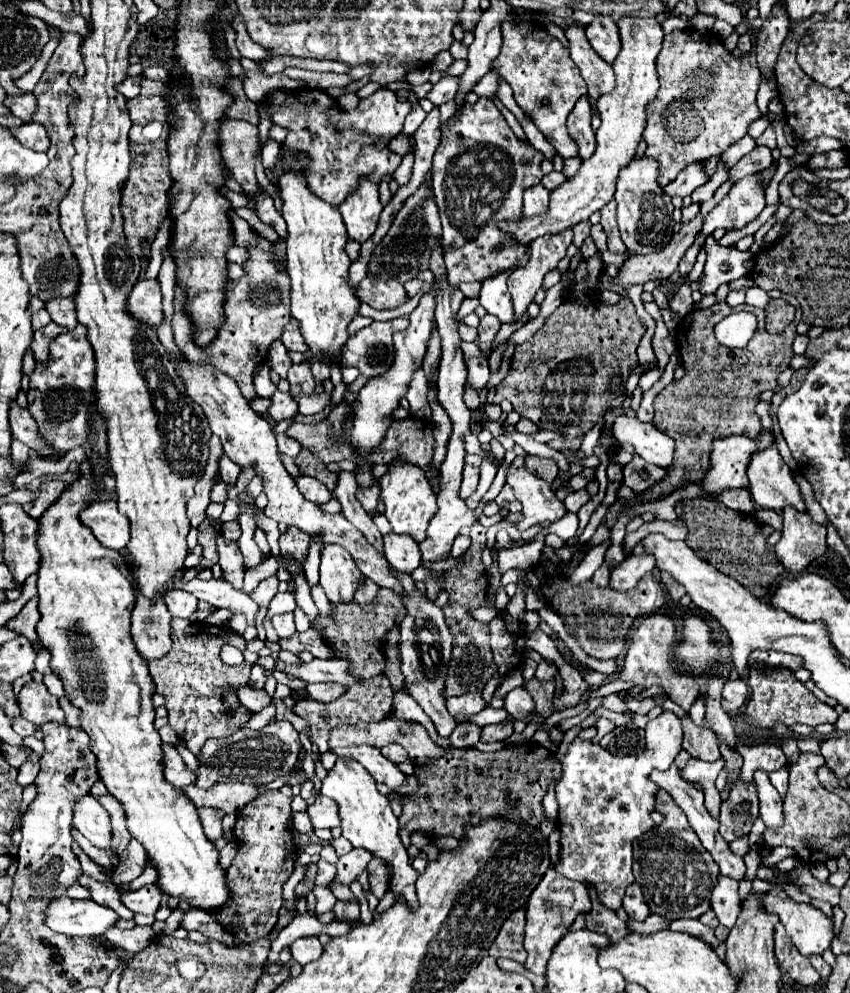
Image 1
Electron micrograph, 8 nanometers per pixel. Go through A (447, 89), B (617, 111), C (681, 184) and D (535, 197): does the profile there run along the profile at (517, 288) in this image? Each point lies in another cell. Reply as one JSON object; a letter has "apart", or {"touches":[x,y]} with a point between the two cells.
{"A":"apart","B":{"touches":[551,234]},"C":"apart","D":"apart"}

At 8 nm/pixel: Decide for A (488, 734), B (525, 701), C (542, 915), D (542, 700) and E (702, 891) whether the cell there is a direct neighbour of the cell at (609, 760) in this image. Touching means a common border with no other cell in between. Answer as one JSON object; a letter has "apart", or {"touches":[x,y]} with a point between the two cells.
{"A":"apart","B":"apart","C":{"touches":[569,878]},"D":"apart","E":{"touches":[632,852]}}

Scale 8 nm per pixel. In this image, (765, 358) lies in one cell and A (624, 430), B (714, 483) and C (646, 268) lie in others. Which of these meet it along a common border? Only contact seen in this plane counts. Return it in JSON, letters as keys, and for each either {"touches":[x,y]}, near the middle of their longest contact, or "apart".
{"A":{"touches":[670,438]},"B":{"touches":[724,437]},"C":"apart"}

